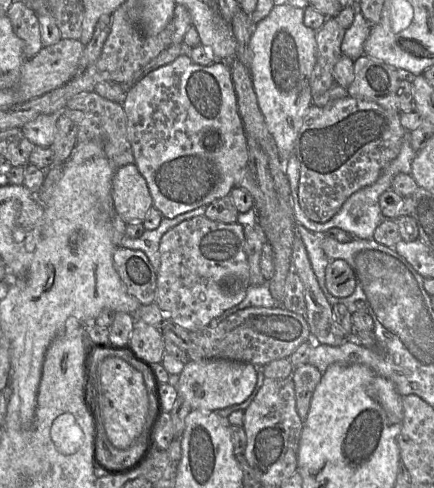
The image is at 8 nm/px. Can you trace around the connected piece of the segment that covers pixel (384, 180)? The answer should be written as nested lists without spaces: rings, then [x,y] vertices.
[[[406,131],[402,140],[399,154],[382,170],[378,179],[373,184],[366,186],[350,195],[343,203],[341,209],[329,221],[325,223],[317,223],[310,220],[301,209],[298,196],[300,178],[299,163],[294,153],[287,157],[284,164],[284,171],[290,185],[293,213],[294,218],[296,220],[296,224],[300,224],[309,231],[318,235],[322,234],[323,232],[331,228],[340,228],[350,233],[356,239],[371,239],[377,226],[384,219],[379,206],[380,195],[386,190],[391,189],[392,181],[397,174],[399,173],[411,174],[412,161],[416,157],[417,152],[414,151],[413,148],[411,147],[410,132],[411,131]]]

